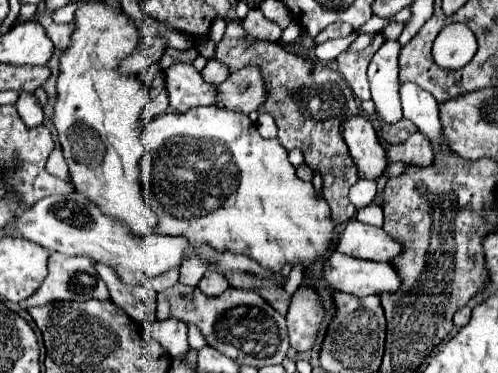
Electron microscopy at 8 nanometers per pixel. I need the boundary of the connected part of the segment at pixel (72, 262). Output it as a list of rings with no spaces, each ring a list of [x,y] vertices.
[[[60,252],[50,254],[48,260],[48,276],[42,286],[28,298],[20,302],[20,308],[28,310],[32,306],[44,306],[46,302],[86,302],[86,300],[110,300],[106,284],[100,280],[98,272],[94,270],[94,262],[86,256],[64,256]]]

